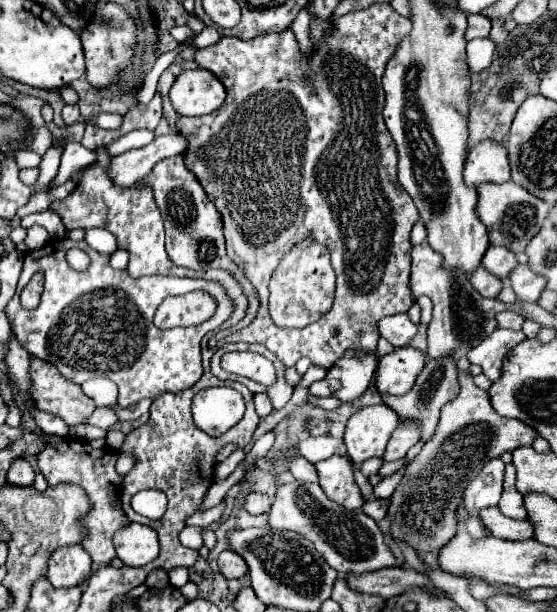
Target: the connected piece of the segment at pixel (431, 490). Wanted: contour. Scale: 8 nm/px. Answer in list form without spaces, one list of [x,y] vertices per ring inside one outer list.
[[[459,373],[459,385],[461,393],[441,409],[441,419],[431,441],[405,467],[401,483],[389,499],[387,517],[391,521],[391,537],[405,541],[417,553],[439,553],[457,535],[457,505],[463,503],[469,481],[481,473],[487,461],[521,445],[531,445],[537,437],[537,431],[529,425],[497,415],[491,407],[489,393],[479,389],[471,375]]]

